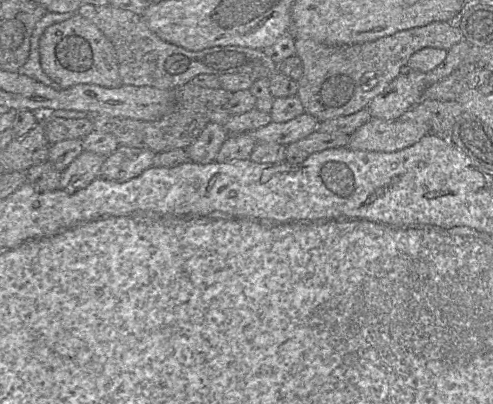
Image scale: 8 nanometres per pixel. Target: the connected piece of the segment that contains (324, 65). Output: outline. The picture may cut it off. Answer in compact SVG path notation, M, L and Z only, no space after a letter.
M448 21L431 22L352 45L327 45L311 39L295 38L296 56L303 63L303 74L297 81L297 95L304 112L320 122L356 113L368 107L371 100L386 89L415 52L426 47L447 51L461 40L463 34L457 24Z

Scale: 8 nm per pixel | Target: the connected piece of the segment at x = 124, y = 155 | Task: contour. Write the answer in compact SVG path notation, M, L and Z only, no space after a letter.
M119 146L105 158L99 177L110 181L124 182L152 167L156 153L143 148Z

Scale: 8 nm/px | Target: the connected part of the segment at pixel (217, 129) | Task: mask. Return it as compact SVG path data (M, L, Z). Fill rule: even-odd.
M209 122L199 137L186 148L189 161L200 164L214 162L228 136L229 134L223 126Z

